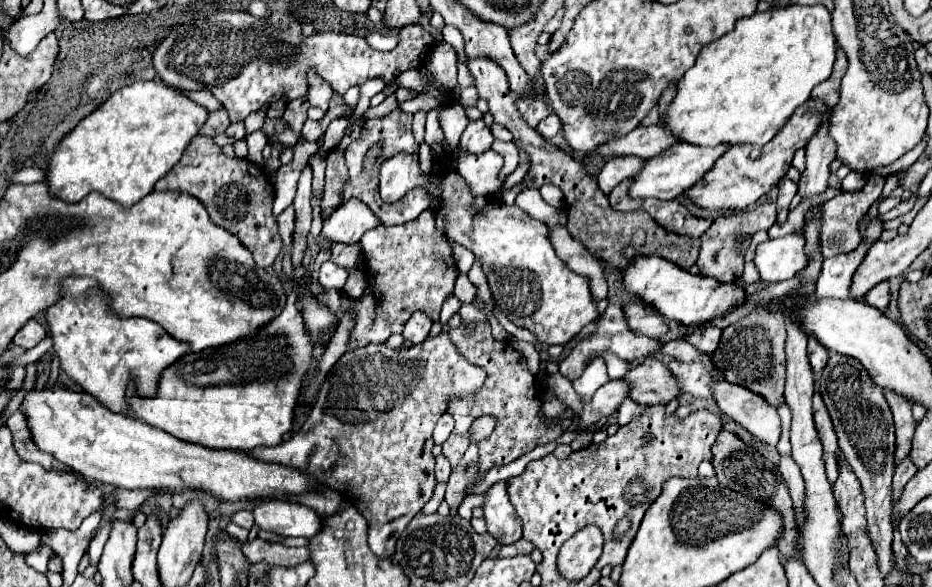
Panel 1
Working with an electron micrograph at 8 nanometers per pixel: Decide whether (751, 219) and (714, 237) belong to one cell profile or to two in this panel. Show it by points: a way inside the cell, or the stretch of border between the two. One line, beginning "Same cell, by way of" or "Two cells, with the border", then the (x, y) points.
Same cell, by way of (714, 230)

